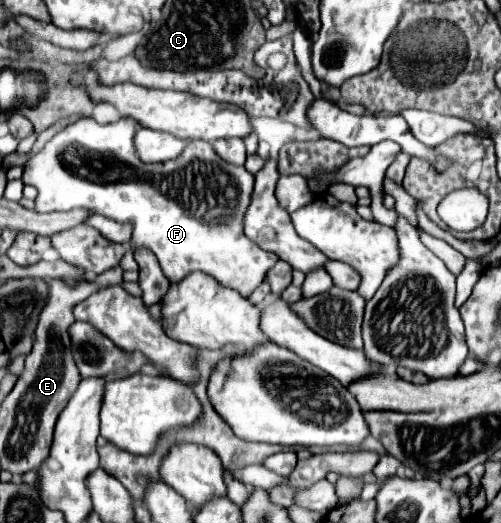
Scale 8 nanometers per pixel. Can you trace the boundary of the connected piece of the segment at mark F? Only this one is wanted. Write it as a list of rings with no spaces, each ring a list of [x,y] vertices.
[[[80,118],[78,122],[62,128],[24,166],[22,182],[38,190],[36,210],[56,212],[84,208],[90,214],[102,214],[114,222],[132,224],[130,246],[136,250],[144,248],[152,252],[170,284],[178,284],[192,272],[204,272],[218,284],[248,296],[256,286],[264,282],[268,268],[278,262],[278,256],[262,252],[262,248],[250,244],[242,232],[242,218],[248,208],[254,176],[248,174],[244,166],[224,164],[224,160],[212,152],[212,146],[204,144],[202,140],[188,142],[186,150],[174,162],[144,164],[136,154],[134,134],[136,120],[132,118],[120,118],[116,124],[98,124],[94,118]]]

